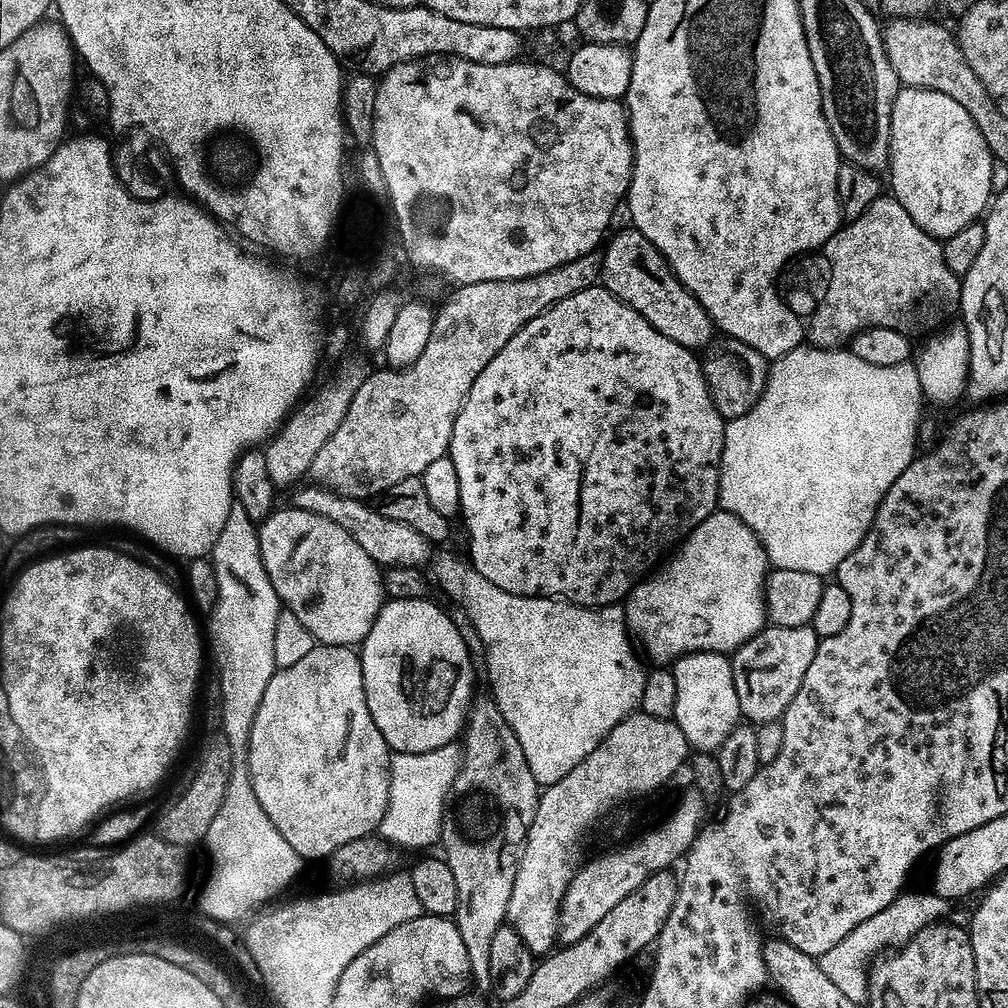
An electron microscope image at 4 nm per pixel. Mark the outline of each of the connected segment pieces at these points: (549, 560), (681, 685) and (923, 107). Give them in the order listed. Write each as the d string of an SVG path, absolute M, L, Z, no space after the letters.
M590 286L534 318L514 334L500 353L484 365L474 386L464 398L452 422L447 455L458 474L459 515L464 515L468 531L468 556L471 567L482 574L490 586L515 596L538 596L593 610L607 609L607 604L623 601L634 586L632 575L652 556L659 544L668 544L676 535L702 523L720 504L724 430L726 421L708 388L697 353L666 338L642 314L617 298L603 286Z
M691 652L675 661L671 671L677 686L674 713L677 726L693 749L698 744L714 744L719 750L742 720L731 659L719 652Z
M905 87L900 91L893 106L891 195L927 236L941 242L952 242L959 232L965 231L982 216L980 205L987 203L985 197L992 198L994 194L992 164L994 157L984 142L983 134L976 128L970 114L952 97L930 89Z

